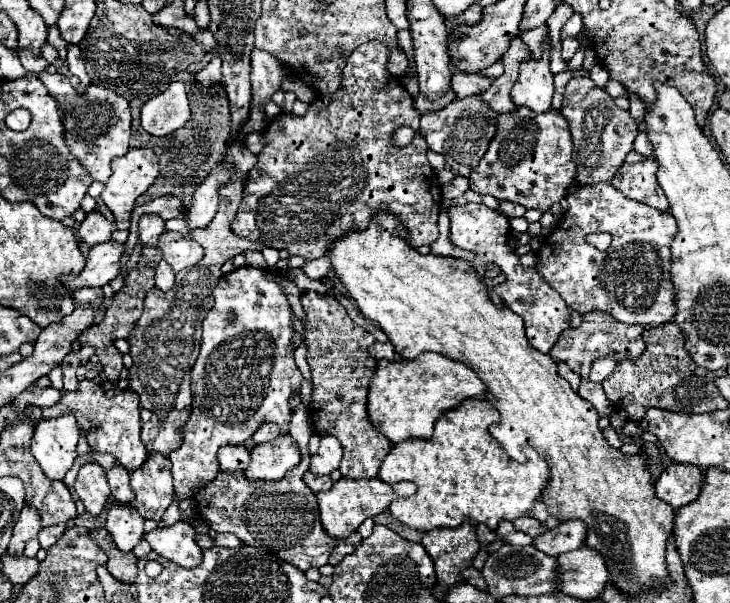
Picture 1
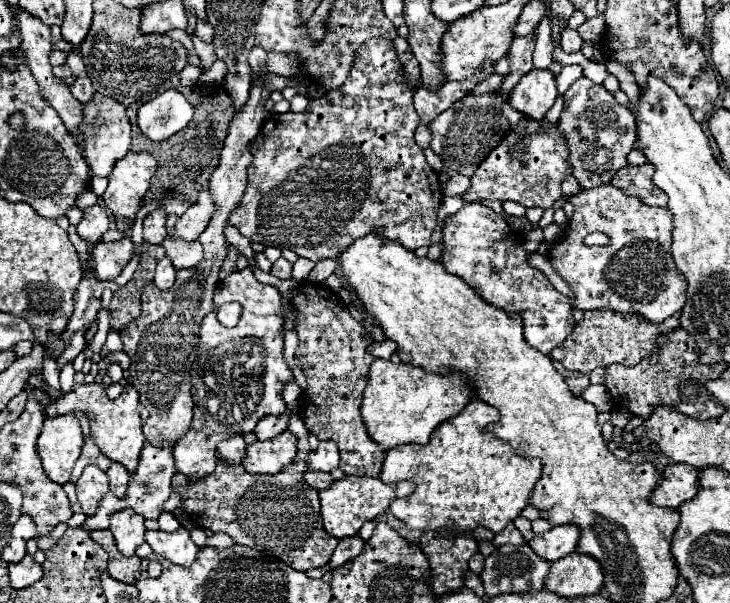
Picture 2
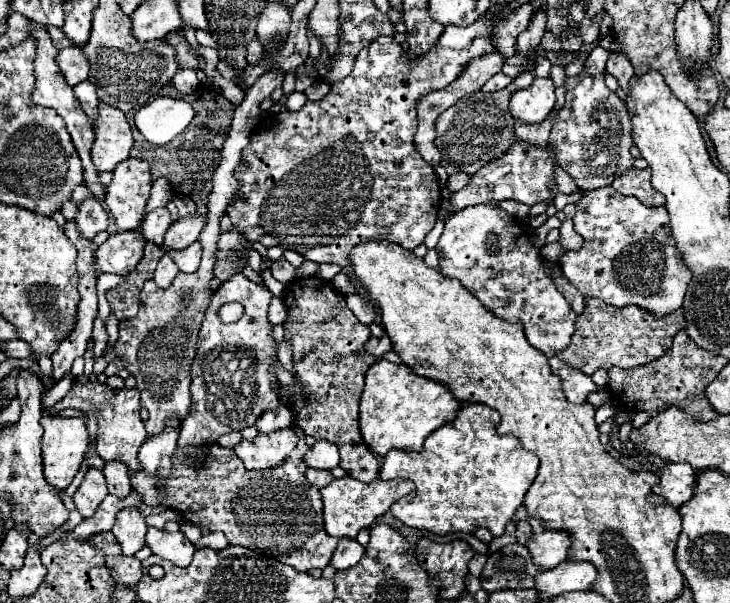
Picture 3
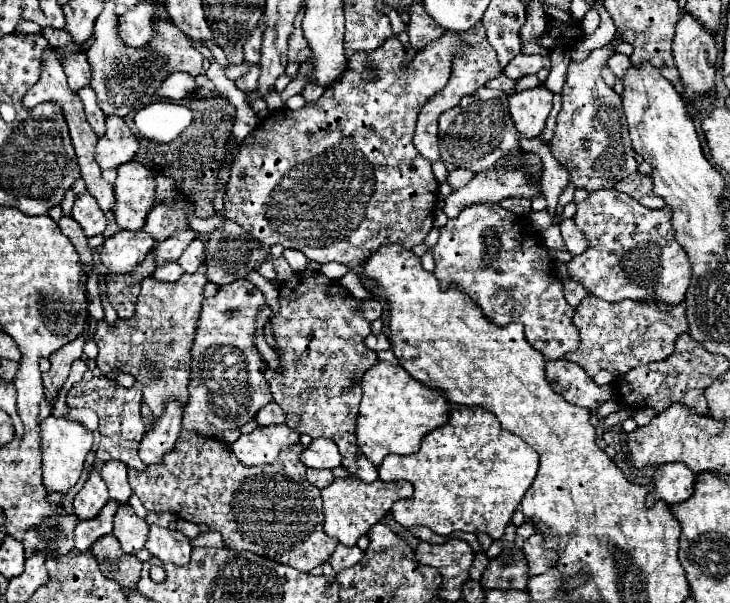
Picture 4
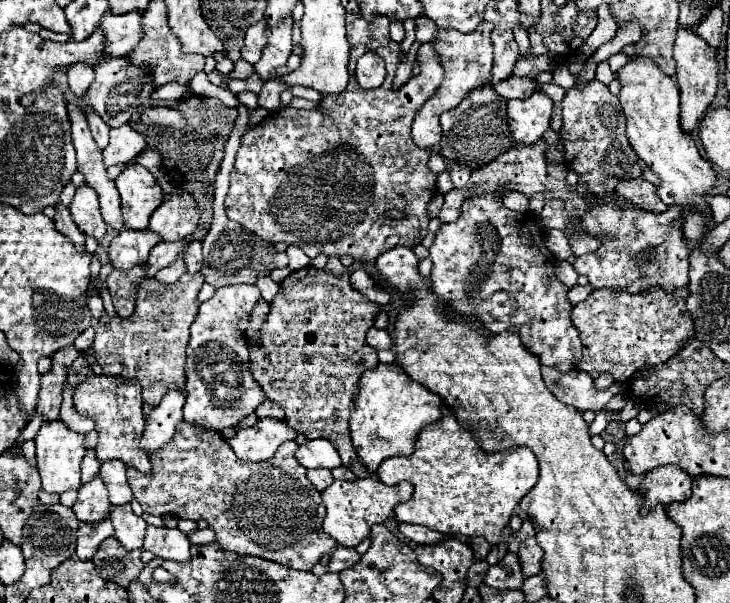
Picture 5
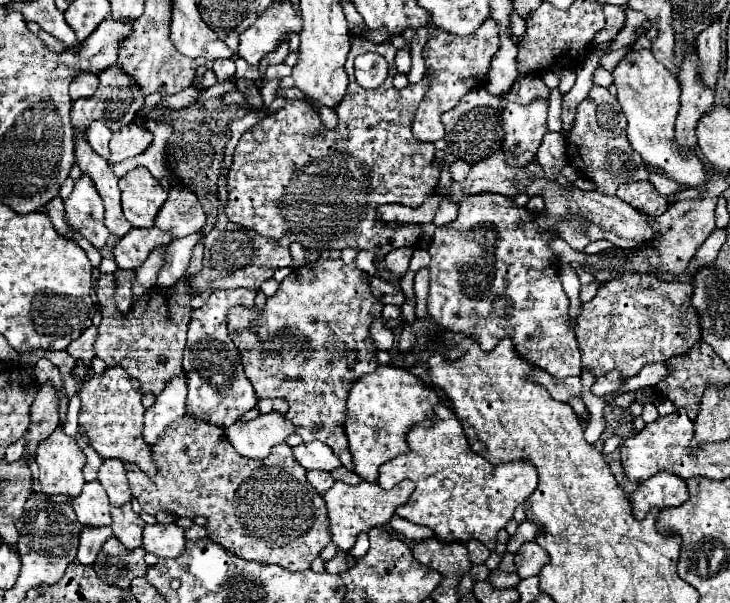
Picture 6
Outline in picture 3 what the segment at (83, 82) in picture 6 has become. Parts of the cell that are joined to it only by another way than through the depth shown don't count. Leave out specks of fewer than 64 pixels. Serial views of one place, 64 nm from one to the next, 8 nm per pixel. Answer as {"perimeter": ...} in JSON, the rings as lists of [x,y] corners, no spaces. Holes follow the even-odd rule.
{"perimeter":[[[70,46],[58,52],[58,66],[70,86],[76,86],[88,78],[88,66],[86,56],[78,46]]]}

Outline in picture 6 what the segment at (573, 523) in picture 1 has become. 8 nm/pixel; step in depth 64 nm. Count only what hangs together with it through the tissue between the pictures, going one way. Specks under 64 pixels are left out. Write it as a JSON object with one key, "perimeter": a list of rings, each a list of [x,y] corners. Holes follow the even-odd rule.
{"perimeter":[[[528,542],[518,550],[514,562],[516,562],[516,572],[520,578],[538,576],[538,570],[548,562],[548,554],[536,542]]]}

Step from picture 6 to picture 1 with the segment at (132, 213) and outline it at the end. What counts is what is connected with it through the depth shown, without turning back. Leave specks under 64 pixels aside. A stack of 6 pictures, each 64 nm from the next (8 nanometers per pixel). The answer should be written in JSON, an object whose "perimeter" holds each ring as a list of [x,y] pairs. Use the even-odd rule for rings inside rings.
{"perimeter":[[[132,148],[124,156],[112,160],[112,176],[106,182],[106,188],[102,192],[102,200],[110,208],[110,212],[114,214],[118,230],[130,228],[130,216],[132,216],[134,206],[136,206],[136,198],[152,186],[152,182],[158,178],[158,174],[160,174],[158,158],[148,148]]]}

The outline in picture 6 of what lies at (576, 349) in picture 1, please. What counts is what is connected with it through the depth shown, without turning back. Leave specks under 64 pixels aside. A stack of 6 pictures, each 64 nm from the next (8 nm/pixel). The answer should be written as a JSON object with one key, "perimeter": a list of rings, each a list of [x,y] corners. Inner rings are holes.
{"perimeter":[[[628,272],[600,286],[594,300],[582,304],[582,314],[578,316],[578,344],[582,352],[582,366],[594,370],[596,376],[604,376],[610,370],[622,372],[624,378],[636,376],[642,366],[650,362],[668,362],[674,356],[686,354],[700,340],[698,314],[690,308],[690,296],[694,296],[694,286],[684,282],[662,282],[650,274]]]}

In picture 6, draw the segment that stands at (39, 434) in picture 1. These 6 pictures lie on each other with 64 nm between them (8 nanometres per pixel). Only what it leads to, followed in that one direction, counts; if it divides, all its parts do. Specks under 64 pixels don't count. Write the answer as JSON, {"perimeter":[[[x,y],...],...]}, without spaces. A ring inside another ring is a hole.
{"perimeter":[[[60,428],[54,430],[36,452],[36,464],[40,466],[40,484],[44,494],[64,494],[76,498],[84,486],[84,454],[72,436],[66,436]]]}

